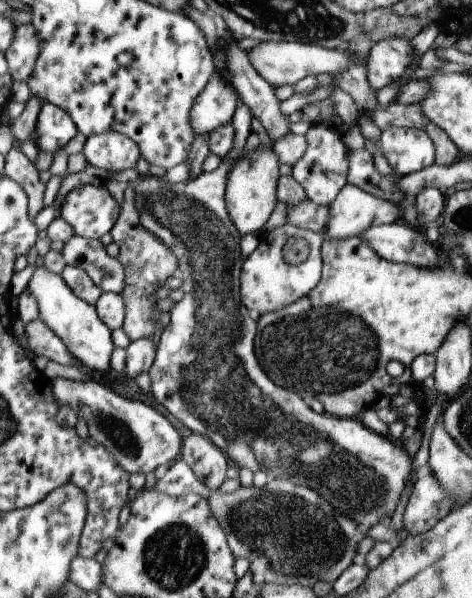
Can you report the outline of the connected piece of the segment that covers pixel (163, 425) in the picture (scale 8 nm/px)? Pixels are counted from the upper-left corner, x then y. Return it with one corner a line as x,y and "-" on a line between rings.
64,377
52,379
52,391
60,406
70,406
78,418
85,420
90,436
93,437
105,450
113,455
113,459
121,466
125,472
131,474
140,473
147,475
163,464
171,465
180,456
183,440
179,432
171,425
171,422
159,413
157,408
140,402
139,400
128,400
123,398
113,390
90,379
88,381
71,380

